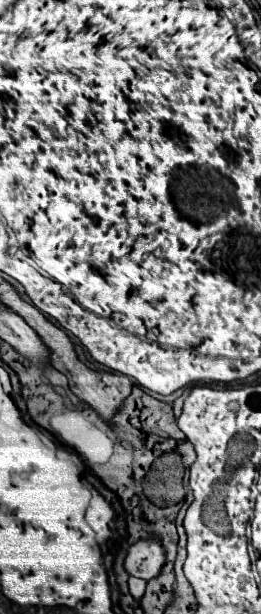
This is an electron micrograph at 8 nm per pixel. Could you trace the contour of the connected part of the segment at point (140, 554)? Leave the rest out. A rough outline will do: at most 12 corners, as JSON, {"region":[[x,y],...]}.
{"region":[[158,535],[130,545],[128,575],[156,579],[166,551]]}

